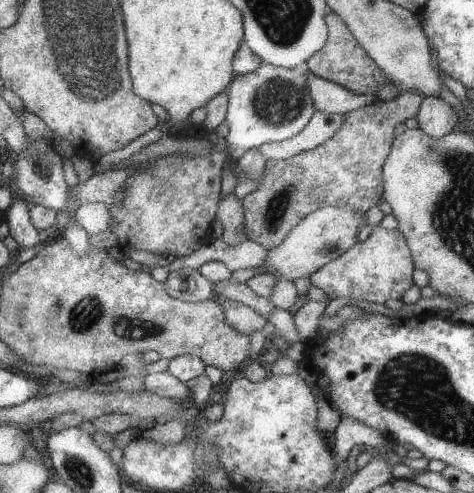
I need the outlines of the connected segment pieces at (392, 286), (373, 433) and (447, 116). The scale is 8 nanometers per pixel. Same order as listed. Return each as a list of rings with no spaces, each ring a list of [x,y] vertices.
[[[380,225],[372,229],[366,240],[356,243],[342,257],[324,265],[311,277],[311,284],[322,290],[331,300],[349,298],[376,304],[391,299],[402,299],[405,292],[415,284],[415,261],[407,238],[398,229],[385,230]]]
[[[341,416],[334,436],[335,442],[332,448],[332,458],[334,458],[336,467],[346,461],[351,446],[366,444],[376,449],[384,446],[386,440],[379,430],[370,428],[368,424],[362,424],[356,418],[350,418],[350,416]]]
[[[436,96],[424,98],[416,114],[419,128],[432,138],[442,138],[457,129],[458,113],[444,99]]]

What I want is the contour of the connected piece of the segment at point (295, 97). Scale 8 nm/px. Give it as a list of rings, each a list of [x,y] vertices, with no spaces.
[[[267,63],[254,72],[236,75],[236,80],[228,86],[228,153],[241,157],[250,149],[261,144],[288,140],[296,136],[316,111],[315,101],[308,88],[307,74],[296,69],[282,68]]]

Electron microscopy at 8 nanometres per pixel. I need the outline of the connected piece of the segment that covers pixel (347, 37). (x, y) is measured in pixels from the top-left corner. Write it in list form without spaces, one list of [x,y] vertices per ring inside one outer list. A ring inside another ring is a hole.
[[[330,10],[325,16],[325,23],[328,34],[327,44],[306,61],[309,72],[320,78],[341,84],[346,87],[346,90],[351,90],[360,96],[365,94],[376,95],[376,92],[385,83],[390,83],[390,78],[384,74],[383,69],[375,59],[359,45],[358,39],[352,34],[347,23],[339,17],[339,14]]]

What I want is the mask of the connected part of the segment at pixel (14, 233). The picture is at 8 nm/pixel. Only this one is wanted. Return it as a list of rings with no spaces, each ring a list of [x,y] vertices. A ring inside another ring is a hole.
[[[16,199],[7,210],[7,222],[10,226],[10,234],[19,246],[34,248],[40,244],[40,230],[32,220],[31,203],[23,199]]]

